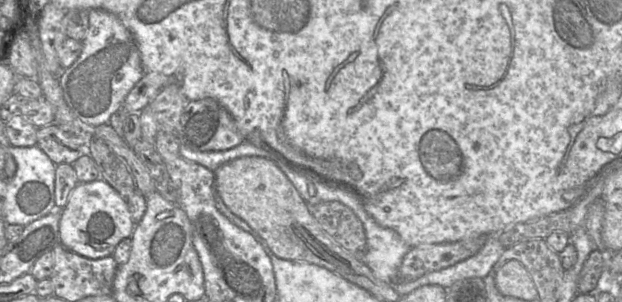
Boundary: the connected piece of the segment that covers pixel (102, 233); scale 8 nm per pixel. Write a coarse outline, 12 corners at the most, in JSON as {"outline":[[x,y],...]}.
{"outline":[[105,180],[77,183],[61,210],[60,244],[112,256],[134,226]]}

